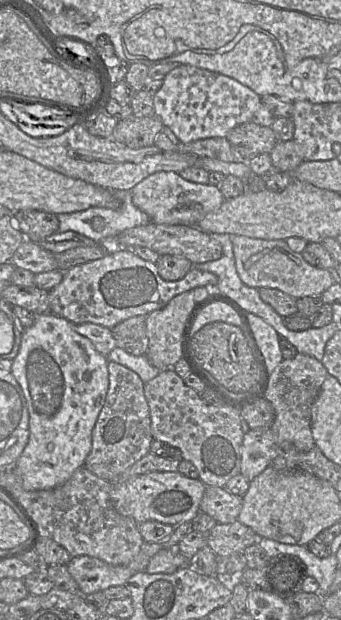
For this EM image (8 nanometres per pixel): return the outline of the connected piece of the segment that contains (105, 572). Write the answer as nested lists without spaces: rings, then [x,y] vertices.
[[[144,542],[139,554],[127,565],[111,565],[98,558],[89,556],[72,557],[67,564],[67,568],[71,576],[79,586],[82,595],[88,595],[95,592],[103,592],[105,589],[114,586],[123,586],[127,580],[139,572],[145,572],[150,559],[161,549],[164,548],[163,543]]]

